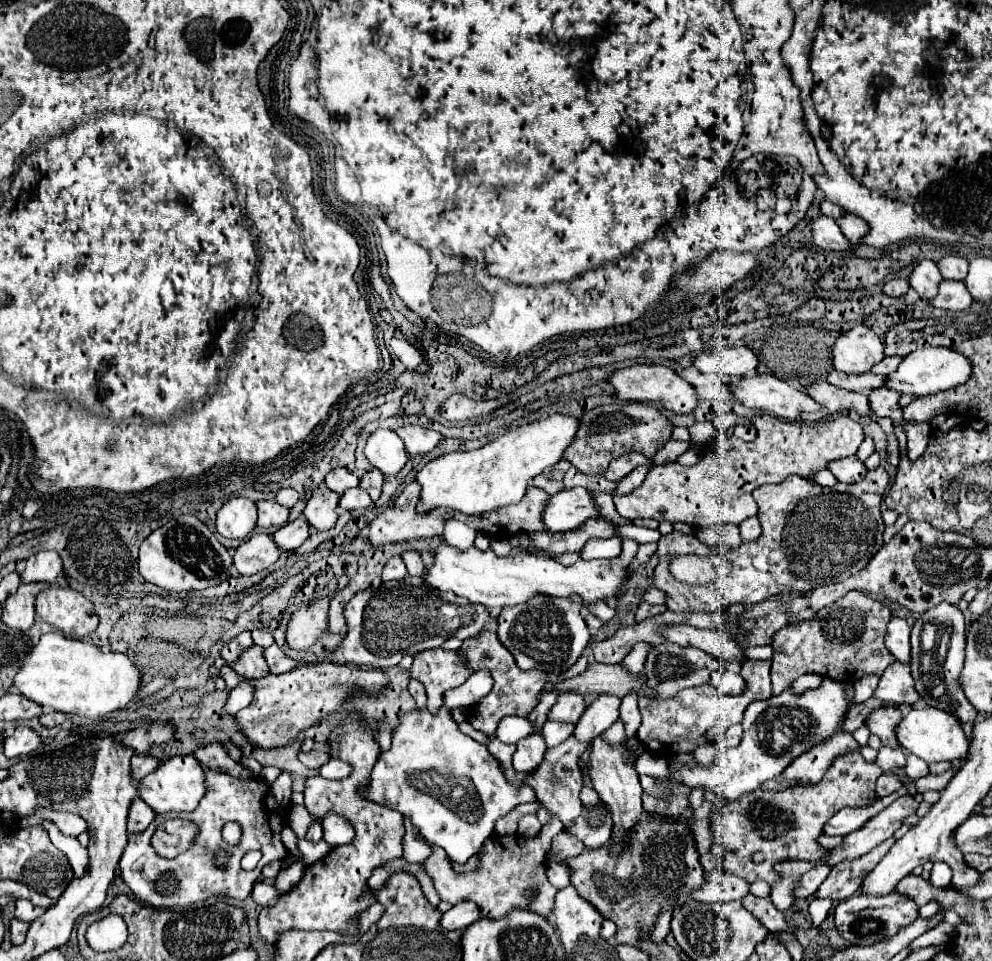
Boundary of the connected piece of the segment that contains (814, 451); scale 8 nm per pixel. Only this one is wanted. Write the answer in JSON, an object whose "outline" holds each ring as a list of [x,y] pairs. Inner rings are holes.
{"outline":[[[756,413],[752,417],[752,425],[758,431],[758,435],[752,443],[722,435],[710,443],[710,447],[702,453],[698,463],[694,463],[692,467],[682,467],[678,463],[664,463],[664,465],[652,467],[646,481],[638,489],[634,489],[630,495],[614,495],[614,505],[616,505],[618,513],[624,519],[644,517],[644,519],[670,521],[670,523],[682,521],[682,523],[690,523],[692,527],[708,527],[708,525],[718,525],[718,523],[720,525],[722,523],[740,525],[744,519],[756,515],[756,501],[752,499],[752,491],[756,487],[766,485],[766,483],[782,483],[788,475],[800,475],[800,477],[808,479],[814,471],[826,469],[826,465],[834,459],[844,459],[844,457],[856,455],[862,439],[864,439],[862,427],[844,415],[826,419],[816,425],[808,425],[802,421],[790,423],[786,419],[778,419],[768,413]]]}

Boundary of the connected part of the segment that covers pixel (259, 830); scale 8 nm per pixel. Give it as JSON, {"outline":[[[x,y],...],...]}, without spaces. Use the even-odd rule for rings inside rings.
{"outline":[[[206,769],[206,795],[200,799],[200,805],[190,811],[190,813],[180,813],[180,819],[190,819],[198,823],[200,835],[196,843],[184,851],[176,859],[162,859],[160,855],[154,853],[150,839],[152,833],[160,823],[170,819],[170,815],[156,815],[156,819],[150,823],[150,827],[142,833],[130,835],[128,845],[124,849],[124,855],[120,859],[120,875],[124,883],[134,891],[136,897],[146,901],[152,907],[184,907],[196,901],[206,901],[210,897],[226,895],[226,897],[238,897],[238,901],[246,899],[254,887],[254,883],[260,877],[260,871],[272,863],[272,861],[284,861],[288,857],[288,849],[284,847],[280,839],[282,823],[288,823],[286,819],[288,805],[278,803],[276,797],[272,795],[272,789],[266,781],[260,777],[252,779],[238,779],[222,771]],[[234,821],[242,829],[242,837],[238,845],[228,845],[222,839],[222,827],[224,823]],[[224,847],[230,851],[230,863],[226,869],[218,869],[214,865],[214,855],[216,849]],[[260,849],[262,859],[256,869],[244,871],[240,867],[240,859],[252,851]],[[246,893],[246,895],[244,895]]]}

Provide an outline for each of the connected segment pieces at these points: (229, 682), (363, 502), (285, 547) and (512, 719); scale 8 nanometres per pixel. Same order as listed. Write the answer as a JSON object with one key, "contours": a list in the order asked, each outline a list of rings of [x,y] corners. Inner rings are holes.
{"contours":[[[[224,665],[222,669],[220,669],[220,673],[222,673],[222,677],[224,677],[224,681],[226,681],[226,687],[228,689],[232,689],[232,687],[236,687],[238,683],[242,683],[244,681],[244,677],[240,677],[234,669],[230,669],[228,665]]],[[[360,487],[342,493],[342,495],[340,495],[340,501],[338,501],[338,505],[340,505],[342,509],[346,509],[346,511],[362,509],[362,507],[368,507],[370,503],[372,503],[370,495],[366,495],[366,491],[362,491]]],[[[300,515],[296,521],[290,521],[286,525],[282,525],[276,533],[274,533],[274,543],[282,549],[282,551],[290,551],[300,547],[310,535],[310,525],[308,521]]],[[[506,716],[498,725],[498,739],[502,743],[518,743],[522,737],[527,737],[534,732],[533,725],[524,717]]]]}

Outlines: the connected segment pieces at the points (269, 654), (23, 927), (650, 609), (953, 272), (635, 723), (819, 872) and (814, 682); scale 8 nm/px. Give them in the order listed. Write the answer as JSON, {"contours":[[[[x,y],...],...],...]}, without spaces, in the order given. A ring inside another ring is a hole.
{"contours":[[[[276,643],[272,647],[266,647],[264,649],[264,657],[266,657],[266,663],[270,667],[270,673],[274,673],[274,675],[286,673],[286,671],[290,671],[290,669],[296,667],[296,661],[294,659],[288,659],[284,655],[284,651]]],[[[12,919],[12,923],[10,923],[12,943],[24,943],[26,933],[28,933],[28,927],[30,927],[30,923],[24,923],[24,921],[18,921],[18,919]]],[[[642,601],[636,609],[636,621],[644,621],[646,617],[652,617],[652,615],[658,615],[658,613],[664,613],[664,607],[654,607],[654,605],[648,605],[646,601]]],[[[946,255],[942,259],[936,261],[940,273],[944,279],[956,279],[962,281],[968,273],[968,261],[964,257],[956,257],[956,255]]],[[[626,695],[626,699],[622,699],[620,719],[622,719],[624,727],[626,727],[626,737],[630,739],[630,735],[636,735],[636,731],[638,731],[638,727],[640,727],[638,695]]],[[[814,867],[812,871],[808,871],[804,877],[802,877],[802,883],[796,887],[796,895],[798,895],[798,899],[804,899],[804,897],[808,897],[808,895],[812,895],[818,887],[820,887],[820,883],[828,877],[828,873],[830,873],[830,869],[828,867]]],[[[808,673],[808,675],[802,675],[798,677],[790,689],[794,691],[794,695],[802,695],[804,691],[810,691],[810,689],[818,689],[822,685],[822,675],[816,675],[816,673]]]]}

